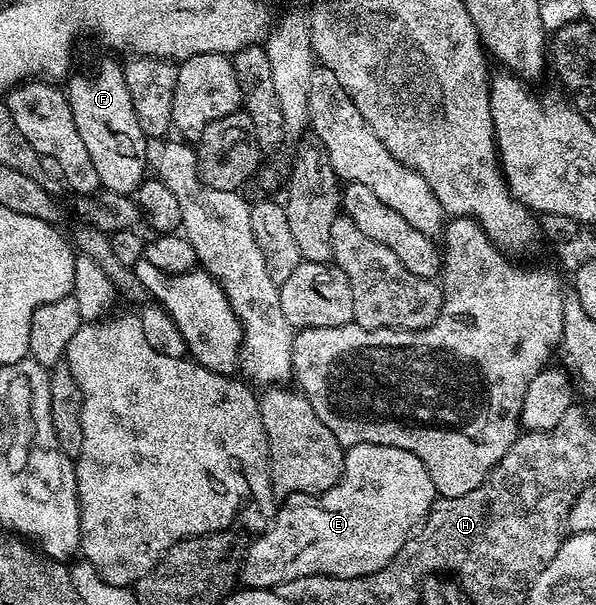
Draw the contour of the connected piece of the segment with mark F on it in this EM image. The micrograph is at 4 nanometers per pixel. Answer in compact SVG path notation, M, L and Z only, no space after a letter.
M108 56L86 65L81 72L73 71L66 80L66 95L74 114L74 126L78 126L78 135L90 154L90 162L94 162L101 189L127 196L135 193L136 187L146 179L144 171L150 168L150 140L142 126L138 126L121 61Z

